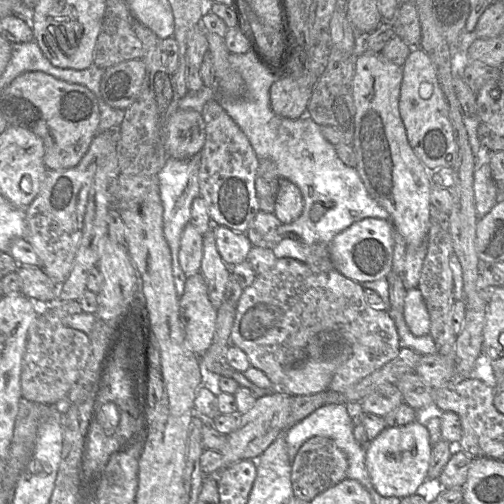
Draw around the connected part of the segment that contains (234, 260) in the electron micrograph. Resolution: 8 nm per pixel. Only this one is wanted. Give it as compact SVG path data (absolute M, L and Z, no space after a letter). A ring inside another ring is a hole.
M213 225L211 229L219 255L228 268L247 260L252 244L245 233L234 232L219 225Z

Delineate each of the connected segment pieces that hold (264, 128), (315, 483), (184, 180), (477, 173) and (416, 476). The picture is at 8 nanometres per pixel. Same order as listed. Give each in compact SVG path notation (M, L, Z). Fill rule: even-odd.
M250 50L244 54L230 53L228 59L233 68L244 79L246 94L240 99L233 100L222 98L218 93L216 98L218 98L219 104L246 135L258 159L272 159L276 164L278 176L294 183L303 197L301 215L292 223L280 225L281 240L272 250L275 258L293 258L306 264L311 245L315 243L329 244L337 234L365 218L379 218L388 221L391 219L390 214L369 196L356 169L346 166L339 159L335 146L323 137L320 126L309 117L307 112L303 117L296 120L284 118L274 113L271 108L269 92L279 74L278 65L263 63ZM316 205L318 205L319 211L322 211L322 215L319 220L313 222L310 219L310 211Z
M316 436L308 439L299 448L291 470L294 495L310 502L316 495L347 477L348 460L345 453L329 438Z
M200 152L187 159L168 158L165 166L158 173L160 198L163 205L163 233L169 245L172 258L172 273L177 295L181 297L187 276L180 267L178 252L180 240L185 226L190 222L193 200L200 196L198 172L200 167Z
M480 147L476 165L474 166L474 200L479 218L488 214L498 202L498 188L490 169L490 150Z
M418 421L386 427L365 445L365 464L376 491L384 497L400 499L415 494L427 480L432 448L427 427Z

